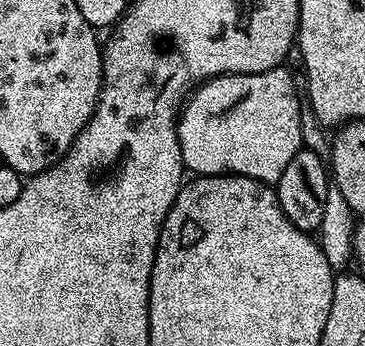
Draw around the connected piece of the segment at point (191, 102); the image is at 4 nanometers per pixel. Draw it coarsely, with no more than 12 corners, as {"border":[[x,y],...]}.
{"border":[[284,66],[200,83],[185,167],[275,184],[305,145]]}

